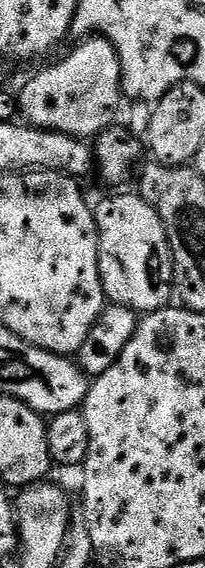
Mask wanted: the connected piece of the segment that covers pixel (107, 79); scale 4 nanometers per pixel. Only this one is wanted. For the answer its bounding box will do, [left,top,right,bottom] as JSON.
[17,35,124,139]

